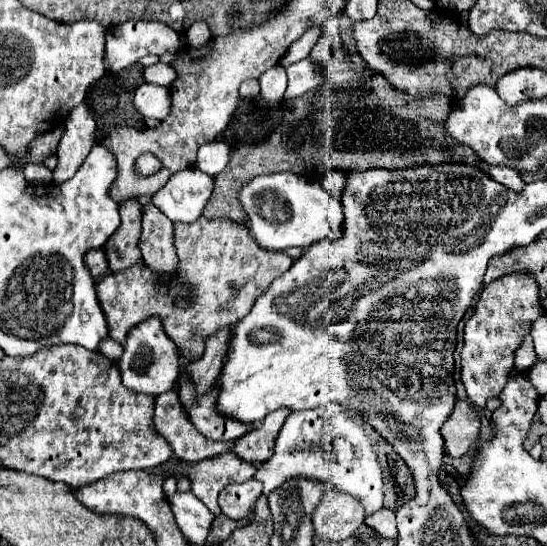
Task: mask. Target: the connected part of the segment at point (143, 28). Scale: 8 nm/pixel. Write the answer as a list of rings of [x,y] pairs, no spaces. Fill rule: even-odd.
[[[127,21],[107,31],[105,67],[121,71],[145,55],[163,55],[181,47],[181,37],[155,21]]]

